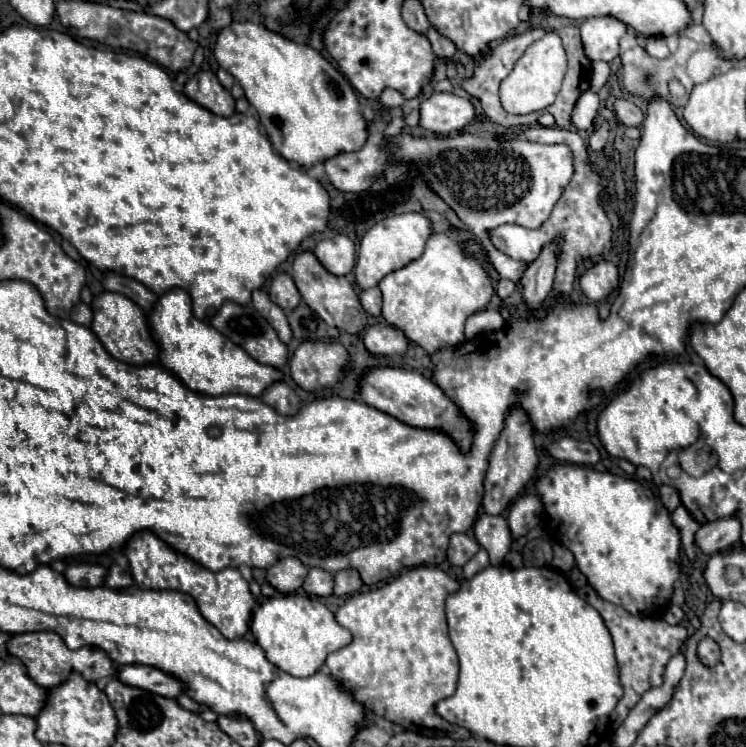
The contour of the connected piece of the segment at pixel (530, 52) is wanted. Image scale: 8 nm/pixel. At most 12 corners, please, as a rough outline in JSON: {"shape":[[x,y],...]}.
{"shape":[[556,31],[526,49],[500,85],[526,115],[554,103],[566,73]]}

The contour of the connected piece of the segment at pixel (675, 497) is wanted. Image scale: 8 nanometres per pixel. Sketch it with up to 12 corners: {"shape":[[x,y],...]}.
{"shape":[[668,485],[658,487],[658,497],[670,513],[680,505],[680,495]]}

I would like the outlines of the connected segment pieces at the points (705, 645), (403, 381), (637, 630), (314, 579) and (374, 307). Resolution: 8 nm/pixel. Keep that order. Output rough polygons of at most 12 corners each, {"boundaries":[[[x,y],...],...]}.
{"boundaries":[[[704,637],[698,643],[698,659],[712,667],[720,661],[720,647]],[[370,367],[364,403],[460,449],[472,429],[444,391],[416,371]],[[578,589],[614,639],[622,699],[616,729],[644,691],[664,683],[686,629],[636,617]],[[308,569],[302,589],[308,595],[332,595],[334,575]],[[378,287],[362,289],[360,303],[368,315],[380,317],[382,293]]]}

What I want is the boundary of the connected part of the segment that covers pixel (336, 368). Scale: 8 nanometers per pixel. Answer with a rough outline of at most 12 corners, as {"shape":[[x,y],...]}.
{"shape":[[304,341],[288,361],[306,391],[336,387],[348,353]]}

